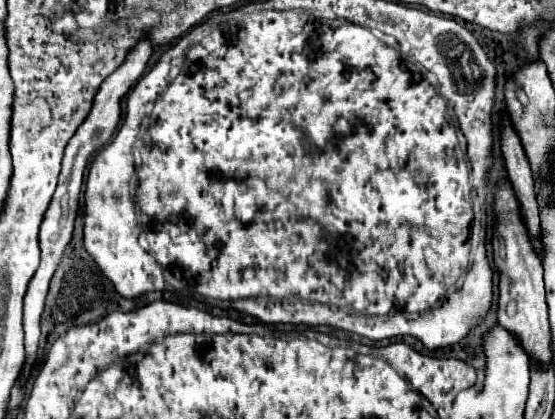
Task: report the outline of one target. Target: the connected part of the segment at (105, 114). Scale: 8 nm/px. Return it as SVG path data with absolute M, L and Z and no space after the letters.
M147 36L139 38L139 42L127 52L127 58L125 62L113 72L109 74L103 84L99 86L99 92L95 94L93 98L93 106L91 106L91 112L89 116L83 120L81 128L75 132L75 136L69 140L67 148L65 148L65 156L63 156L63 168L61 168L61 174L59 174L59 184L57 184L57 190L53 194L53 200L45 212L45 218L41 222L41 230L39 230L39 244L41 244L41 262L39 262L39 268L35 272L35 276L31 278L31 284L29 284L29 290L27 290L27 296L25 296L25 314L23 314L23 326L25 326L25 354L27 354L27 362L25 362L25 370L23 374L27 376L33 362L35 362L35 356L37 356L37 342L39 342L39 320L41 320L41 314L43 314L43 306L45 306L45 296L47 296L47 288L49 288L49 280L61 260L61 254L65 250L65 246L69 244L71 240L71 232L73 232L73 222L77 218L77 208L79 208L79 192L81 192L81 184L83 184L83 172L85 172L85 166L87 166L87 160L89 156L99 150L103 144L109 142L113 130L117 128L119 124L119 118L121 118L121 96L127 94L127 90L133 86L135 80L139 80L145 72L145 66L149 62L149 58L153 56L153 50L155 46L151 44L151 40Z

